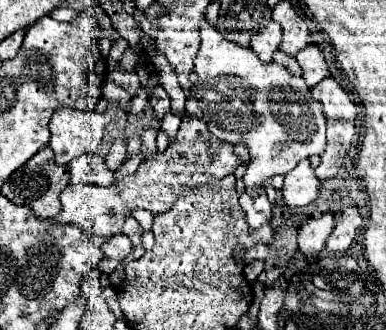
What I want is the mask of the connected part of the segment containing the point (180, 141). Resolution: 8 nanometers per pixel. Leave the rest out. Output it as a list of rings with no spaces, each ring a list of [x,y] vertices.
[[[184,117],[182,125],[178,129],[178,135],[174,143],[162,153],[158,151],[152,159],[140,163],[138,171],[114,181],[108,187],[96,187],[96,185],[68,185],[62,191],[62,211],[52,217],[50,221],[54,225],[78,225],[86,235],[104,235],[112,237],[120,233],[122,219],[132,213],[134,207],[142,207],[152,213],[162,213],[172,207],[172,203],[182,193],[182,187],[196,187],[202,183],[210,183],[216,179],[222,179],[228,173],[234,173],[240,165],[240,159],[234,155],[230,143],[222,143],[220,139],[214,139],[210,135],[206,123],[200,119]]]

